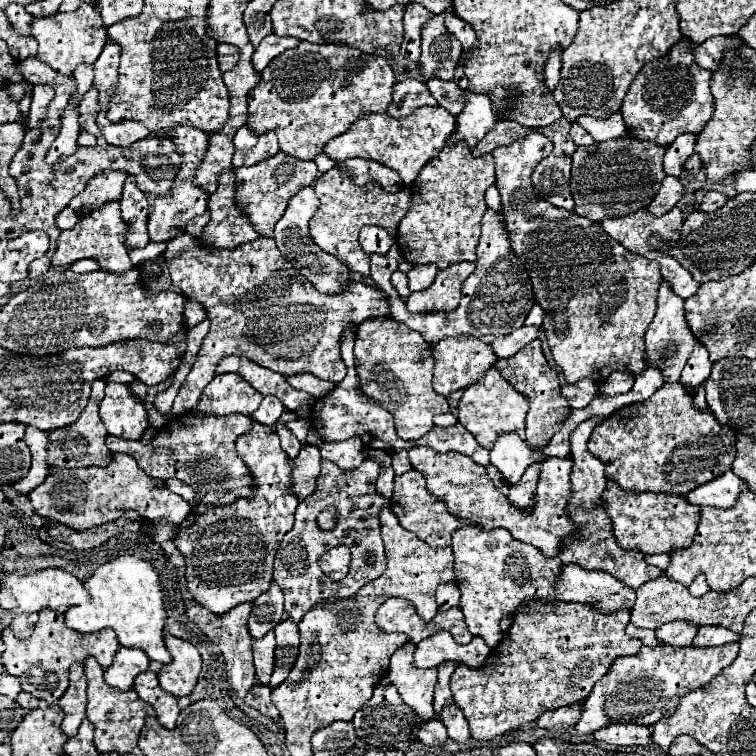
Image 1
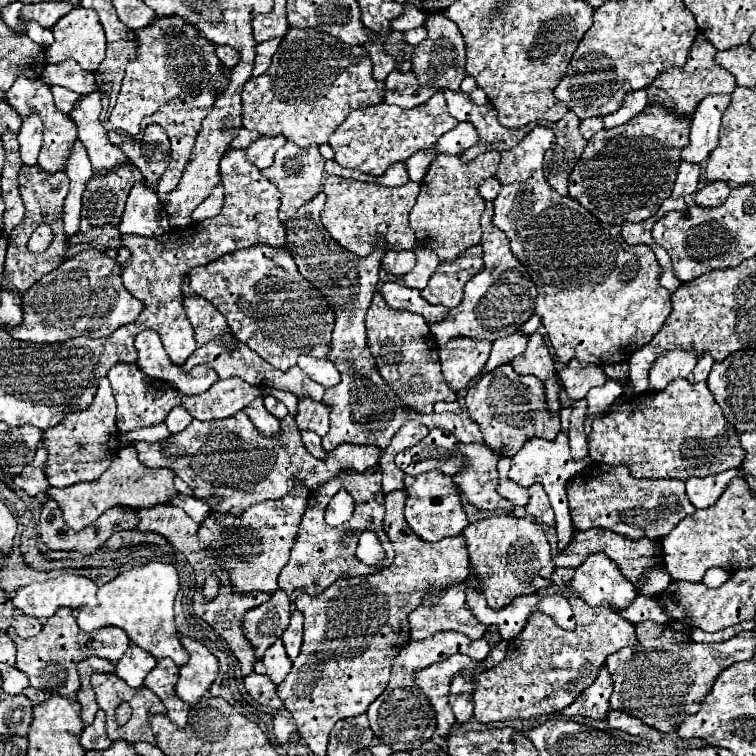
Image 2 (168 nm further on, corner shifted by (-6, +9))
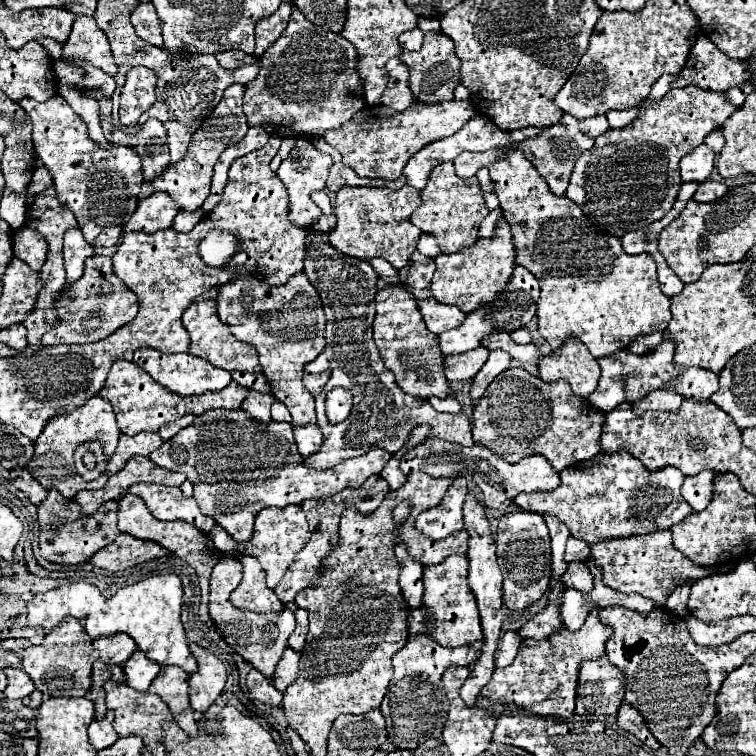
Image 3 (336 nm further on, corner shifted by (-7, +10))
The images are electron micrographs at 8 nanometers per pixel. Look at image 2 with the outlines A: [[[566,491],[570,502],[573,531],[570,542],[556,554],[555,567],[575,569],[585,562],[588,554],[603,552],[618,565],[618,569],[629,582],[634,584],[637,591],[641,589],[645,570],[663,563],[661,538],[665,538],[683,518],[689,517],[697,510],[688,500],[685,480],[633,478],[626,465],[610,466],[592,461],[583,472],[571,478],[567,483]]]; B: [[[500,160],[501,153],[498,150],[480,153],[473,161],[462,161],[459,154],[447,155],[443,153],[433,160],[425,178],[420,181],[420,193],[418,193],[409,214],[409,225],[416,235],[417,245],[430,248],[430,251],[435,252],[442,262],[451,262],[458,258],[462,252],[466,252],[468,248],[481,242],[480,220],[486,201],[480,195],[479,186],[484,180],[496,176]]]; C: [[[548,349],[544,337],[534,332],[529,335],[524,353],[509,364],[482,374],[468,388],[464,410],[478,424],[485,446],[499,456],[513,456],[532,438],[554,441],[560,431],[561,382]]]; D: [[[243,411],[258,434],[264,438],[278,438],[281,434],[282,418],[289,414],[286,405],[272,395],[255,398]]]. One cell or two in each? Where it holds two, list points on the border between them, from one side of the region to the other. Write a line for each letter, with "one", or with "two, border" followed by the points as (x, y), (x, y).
A: two, border (573, 529), (583, 530), (597, 526), (620, 533), (630, 539), (648, 537), (659, 542)
B: one
C: two, border (510, 363), (516, 372), (533, 374), (542, 382), (547, 411), (558, 417)
D: two, border (263, 396), (262, 403), (265, 409), (280, 421)

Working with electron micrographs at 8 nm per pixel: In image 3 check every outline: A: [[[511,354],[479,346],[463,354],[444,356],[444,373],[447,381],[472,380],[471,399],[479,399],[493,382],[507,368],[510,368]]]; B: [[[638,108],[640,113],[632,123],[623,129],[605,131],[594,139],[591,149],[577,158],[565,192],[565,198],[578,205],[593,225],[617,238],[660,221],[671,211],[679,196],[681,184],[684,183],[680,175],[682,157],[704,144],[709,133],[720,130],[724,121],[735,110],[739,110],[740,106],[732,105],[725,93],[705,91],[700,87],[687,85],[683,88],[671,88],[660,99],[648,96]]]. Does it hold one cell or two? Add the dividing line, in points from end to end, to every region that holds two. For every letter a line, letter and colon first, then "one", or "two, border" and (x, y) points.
A: two, border (490, 351), (486, 360), (472, 379)
B: one

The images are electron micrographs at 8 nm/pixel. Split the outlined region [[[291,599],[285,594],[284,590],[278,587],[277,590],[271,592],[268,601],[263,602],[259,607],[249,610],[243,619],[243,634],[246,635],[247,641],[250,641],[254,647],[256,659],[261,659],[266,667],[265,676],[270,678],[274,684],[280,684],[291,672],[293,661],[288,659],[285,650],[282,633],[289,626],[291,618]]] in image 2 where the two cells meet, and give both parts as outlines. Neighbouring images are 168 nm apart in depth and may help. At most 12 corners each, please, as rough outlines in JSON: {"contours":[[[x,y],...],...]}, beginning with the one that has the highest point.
{"contours":[[[278,587],[246,614],[243,634],[262,659],[289,626],[291,603]],[[281,637],[261,660],[265,676],[280,684],[291,672]]]}

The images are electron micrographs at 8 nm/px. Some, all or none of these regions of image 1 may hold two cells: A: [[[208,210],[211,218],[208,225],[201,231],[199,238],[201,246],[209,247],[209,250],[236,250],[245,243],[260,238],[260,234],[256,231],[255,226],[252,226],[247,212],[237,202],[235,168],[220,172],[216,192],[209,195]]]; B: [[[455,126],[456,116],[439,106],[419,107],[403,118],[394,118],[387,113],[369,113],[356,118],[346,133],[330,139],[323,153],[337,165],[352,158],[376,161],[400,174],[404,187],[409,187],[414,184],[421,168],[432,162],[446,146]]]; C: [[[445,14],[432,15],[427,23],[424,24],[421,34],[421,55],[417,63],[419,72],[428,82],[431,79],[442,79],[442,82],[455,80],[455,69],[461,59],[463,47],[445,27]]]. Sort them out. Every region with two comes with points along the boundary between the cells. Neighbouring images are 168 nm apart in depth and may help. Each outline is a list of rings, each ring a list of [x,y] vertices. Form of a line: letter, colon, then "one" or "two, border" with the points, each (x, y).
A: one
B: one
C: one

